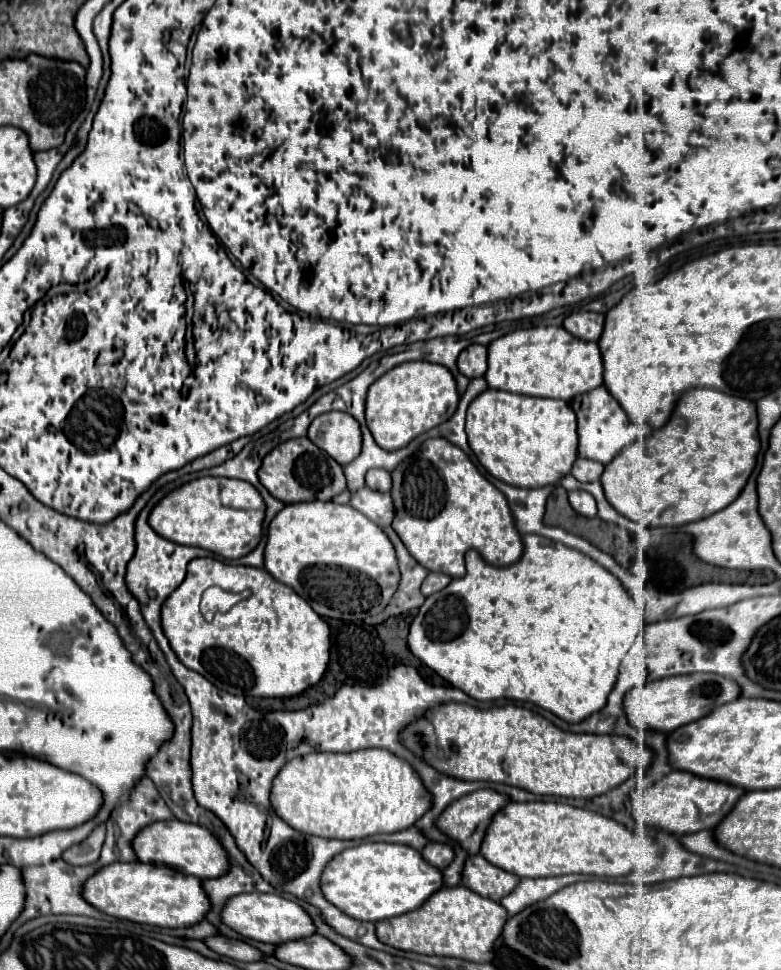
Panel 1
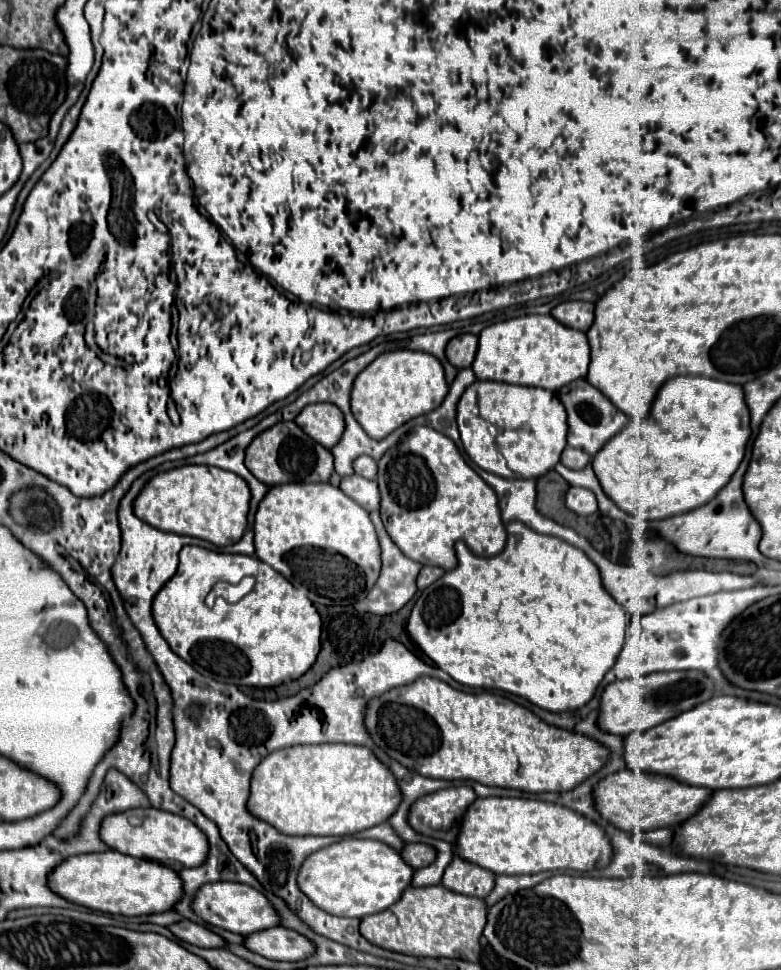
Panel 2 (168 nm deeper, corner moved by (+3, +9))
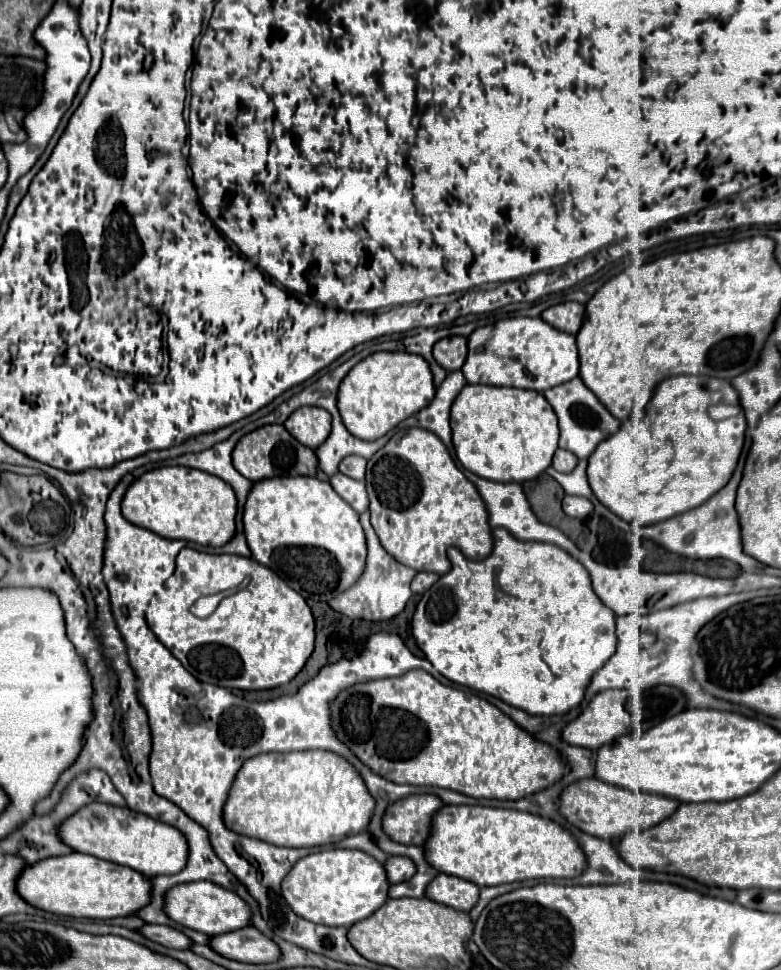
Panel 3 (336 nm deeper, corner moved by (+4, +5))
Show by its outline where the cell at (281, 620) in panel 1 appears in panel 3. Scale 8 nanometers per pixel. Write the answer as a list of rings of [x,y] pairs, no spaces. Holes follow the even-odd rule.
[[[182,548],[172,580],[146,608],[146,622],[192,676],[226,688],[270,690],[286,684],[314,652],[314,616],[306,600],[270,568],[234,554],[206,554]],[[244,576],[252,578],[248,588],[224,598],[210,618],[190,614],[190,606],[200,596],[236,588]]]

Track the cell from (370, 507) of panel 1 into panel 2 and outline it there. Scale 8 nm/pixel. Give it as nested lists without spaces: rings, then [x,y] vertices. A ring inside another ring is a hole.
[[[351,474],[351,476],[345,476],[341,478],[341,484],[339,488],[349,496],[353,498],[359,506],[363,506],[367,512],[371,510],[379,510],[379,490],[377,490],[377,482],[375,480],[367,480],[363,476],[357,476],[357,474]]]

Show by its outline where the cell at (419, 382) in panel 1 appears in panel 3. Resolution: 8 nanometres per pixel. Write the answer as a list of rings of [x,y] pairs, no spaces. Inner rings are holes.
[[[376,352],[358,362],[342,380],[338,390],[338,410],[352,436],[378,440],[396,428],[402,420],[426,408],[436,394],[428,362],[408,352]]]

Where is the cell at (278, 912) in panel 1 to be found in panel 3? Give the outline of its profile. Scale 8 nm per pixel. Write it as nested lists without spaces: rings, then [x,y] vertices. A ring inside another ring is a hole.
[[[188,882],[188,884],[174,886],[166,894],[164,912],[172,920],[180,922],[182,926],[204,932],[208,936],[218,936],[218,934],[246,928],[246,926],[250,926],[250,918],[252,918],[252,910],[250,910],[248,902],[244,902],[232,890],[222,890],[222,886],[214,886],[214,882]]]

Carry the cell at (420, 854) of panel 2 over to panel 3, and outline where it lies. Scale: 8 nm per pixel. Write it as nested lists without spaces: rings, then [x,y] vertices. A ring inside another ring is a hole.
[[[390,856],[388,862],[384,864],[384,868],[386,868],[390,884],[398,884],[398,882],[410,880],[414,876],[414,862],[410,862],[410,858]]]

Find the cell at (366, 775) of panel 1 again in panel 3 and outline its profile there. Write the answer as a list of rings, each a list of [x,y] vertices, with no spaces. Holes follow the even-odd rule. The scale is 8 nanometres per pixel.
[[[272,752],[272,754],[258,754],[246,760],[236,774],[236,780],[230,788],[226,806],[224,806],[224,822],[230,830],[264,840],[274,846],[290,846],[290,848],[304,848],[304,846],[322,846],[322,844],[336,844],[342,838],[360,834],[370,824],[370,814],[374,814],[374,798],[366,790],[362,776],[358,770],[342,756],[334,752]]]

